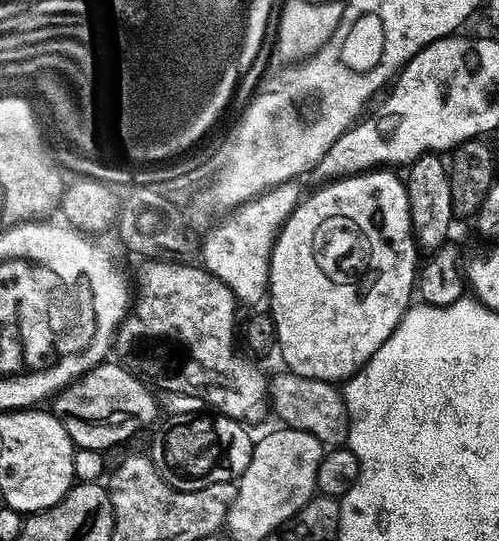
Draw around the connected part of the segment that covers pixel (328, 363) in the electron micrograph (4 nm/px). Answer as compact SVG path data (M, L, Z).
M372 168L361 174L350 174L346 178L334 178L321 184L314 194L306 193L297 206L289 213L289 218L281 225L277 238L273 241L273 251L269 256L269 289L273 295L275 311L276 349L281 349L281 358L286 362L288 373L307 376L315 380L344 383L352 374L359 372L379 352L379 348L395 332L399 320L405 315L415 298L415 283L419 273L419 247L413 236L411 212L402 175L389 168Z

